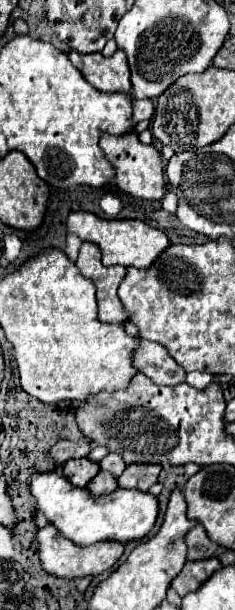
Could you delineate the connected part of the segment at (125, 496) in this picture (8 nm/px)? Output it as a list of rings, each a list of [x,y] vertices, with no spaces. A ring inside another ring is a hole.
[[[58,472],[30,474],[28,490],[36,500],[36,508],[44,512],[48,522],[54,524],[62,536],[80,546],[88,546],[102,540],[116,540],[122,544],[132,540],[142,540],[148,532],[152,532],[158,518],[158,500],[148,492],[118,488],[112,494],[94,498],[84,488],[74,488]]]

